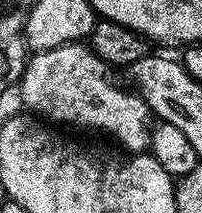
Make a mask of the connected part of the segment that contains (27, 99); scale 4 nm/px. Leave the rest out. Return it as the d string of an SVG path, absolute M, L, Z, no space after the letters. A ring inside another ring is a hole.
M73 43L50 51L33 52L27 58L24 73L18 82L24 109L45 122L61 121L80 129L97 129L109 133L132 153L149 148L150 110L139 92L127 93L112 78L113 70L87 44ZM33 109L33 110L32 110Z

